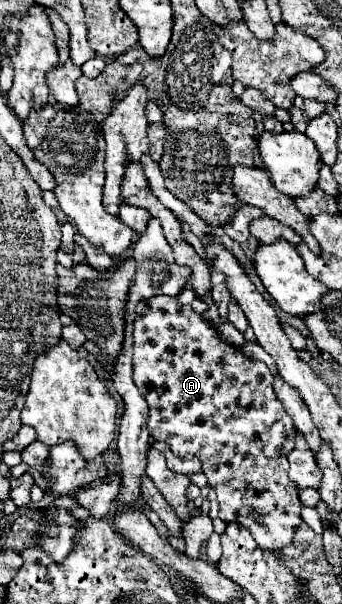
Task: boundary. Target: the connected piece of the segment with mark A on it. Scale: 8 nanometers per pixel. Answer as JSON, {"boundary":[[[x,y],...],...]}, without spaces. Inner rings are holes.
{"boundary":[[[157,295],[151,299],[145,299],[143,303],[137,303],[137,319],[135,319],[135,331],[133,331],[133,381],[139,387],[141,395],[145,397],[147,405],[149,405],[149,431],[151,437],[155,441],[165,441],[169,445],[169,449],[175,455],[187,455],[193,453],[201,465],[203,465],[203,473],[209,479],[209,485],[215,489],[217,493],[217,501],[219,501],[219,519],[225,523],[241,523],[243,527],[249,529],[249,533],[253,535],[253,539],[259,543],[259,547],[263,549],[281,549],[291,545],[293,541],[293,533],[295,529],[303,523],[301,521],[301,501],[297,495],[297,487],[295,483],[291,483],[291,479],[287,477],[287,453],[293,449],[293,441],[295,441],[295,425],[291,423],[291,417],[287,415],[287,411],[283,411],[283,405],[275,399],[275,391],[271,387],[271,371],[267,369],[267,365],[263,361],[251,359],[247,355],[243,355],[243,351],[235,345],[225,343],[219,333],[215,331],[215,327],[199,313],[195,313],[189,305],[181,305],[177,299],[171,299],[167,295]]]}

